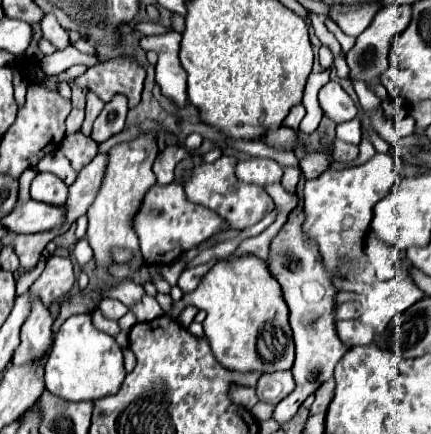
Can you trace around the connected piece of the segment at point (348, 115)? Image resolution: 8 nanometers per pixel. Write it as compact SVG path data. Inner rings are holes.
M328 81L318 93L318 101L320 101L320 107L324 109L324 113L334 123L342 123L342 121L356 117L356 105L348 97L348 93L340 87L338 81Z

